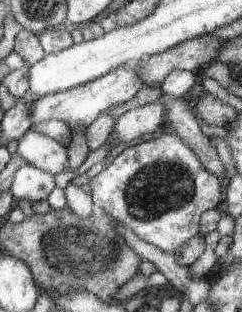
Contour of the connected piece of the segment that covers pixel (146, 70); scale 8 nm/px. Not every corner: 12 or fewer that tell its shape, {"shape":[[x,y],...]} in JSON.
{"shape":[[202,36],[132,65],[145,85],[161,88],[173,71],[189,71],[224,45]]}

